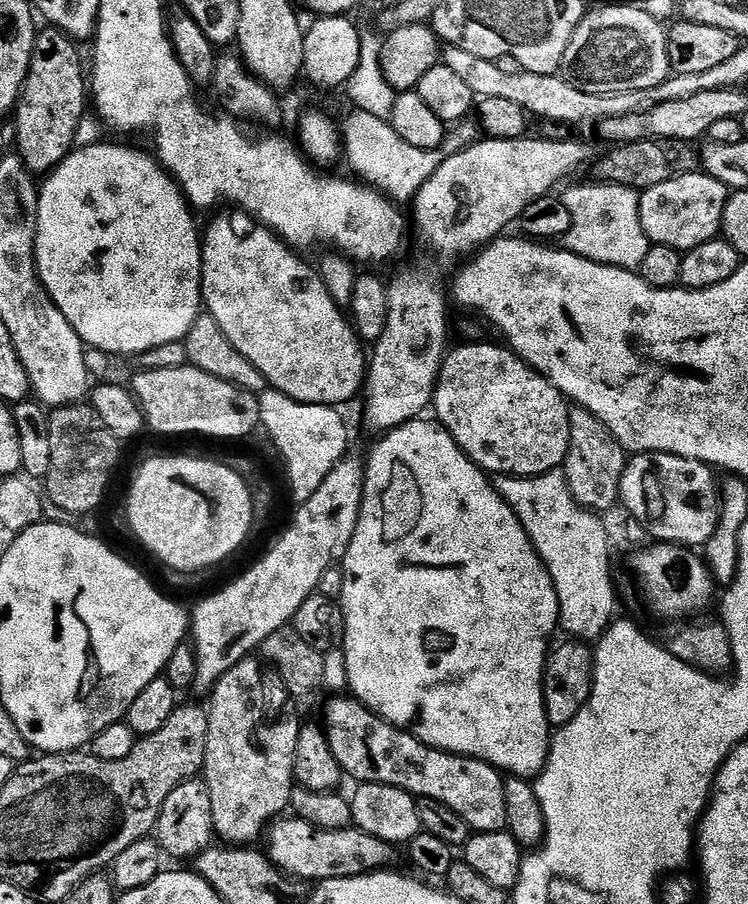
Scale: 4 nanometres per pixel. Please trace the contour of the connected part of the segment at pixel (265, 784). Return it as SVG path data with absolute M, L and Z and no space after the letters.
M256 658L238 662L210 692L212 704L208 708L202 779L210 790L215 835L219 839L221 836L228 846L255 845L269 825L289 811L296 784L294 754L298 750L302 720L284 716L269 728L260 725L264 720L264 672L259 663Z

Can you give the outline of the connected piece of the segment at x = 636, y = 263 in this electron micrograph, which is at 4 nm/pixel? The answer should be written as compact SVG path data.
M591 183L580 184L577 188L568 188L562 192L563 202L570 210L572 219L572 229L562 240L563 247L599 264L639 269L650 247L646 230L642 230L640 192L617 184Z

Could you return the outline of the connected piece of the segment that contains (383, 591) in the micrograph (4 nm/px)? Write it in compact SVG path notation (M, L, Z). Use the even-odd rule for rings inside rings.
M420 418L415 422L401 423L401 428L400 425L393 427L392 431L383 433L377 439L380 441L373 446L372 453L366 456L360 521L342 561L348 566L348 592L341 588L338 592L338 603L341 607L348 604L348 596L352 596L352 604L360 600L356 608L348 604L348 615L344 617L343 649L348 688L355 699L382 717L386 723L393 724L395 728L403 728L430 748L485 760L504 774L513 772L516 776L535 778L543 772L544 763L548 761L554 735L544 705L544 668L548 665L552 635L558 632L560 622L560 603L556 587L518 514L514 514L512 507L500 497L500 491L496 489L489 473L483 472L439 423L429 420ZM352 612L368 612L368 628L356 628L356 624L352 624Z

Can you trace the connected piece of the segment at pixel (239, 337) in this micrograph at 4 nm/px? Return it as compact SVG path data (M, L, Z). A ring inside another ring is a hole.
M228 211L232 212L218 217L202 236L204 253L200 290L207 315L222 326L222 334L230 338L234 350L262 370L275 391L284 392L290 398L307 404L341 406L354 399L360 387L366 384L370 360L351 319L345 309L336 303L323 275L319 271L316 273L300 257L303 255L289 248L272 229L265 228L246 212Z

